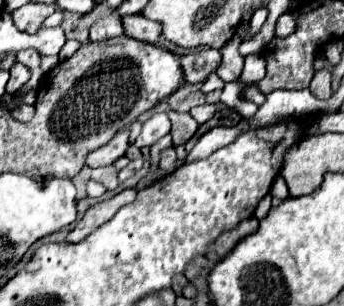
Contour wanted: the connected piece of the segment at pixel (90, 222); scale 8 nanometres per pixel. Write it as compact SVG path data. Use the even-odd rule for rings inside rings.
M125 189L121 191L119 195L107 199L107 201L101 201L93 207L87 209L87 213L83 215L83 219L75 225L75 229L67 235L67 243L79 243L83 241L89 233L93 233L97 227L101 227L103 223L107 223L123 205L131 203L137 195L137 189Z

